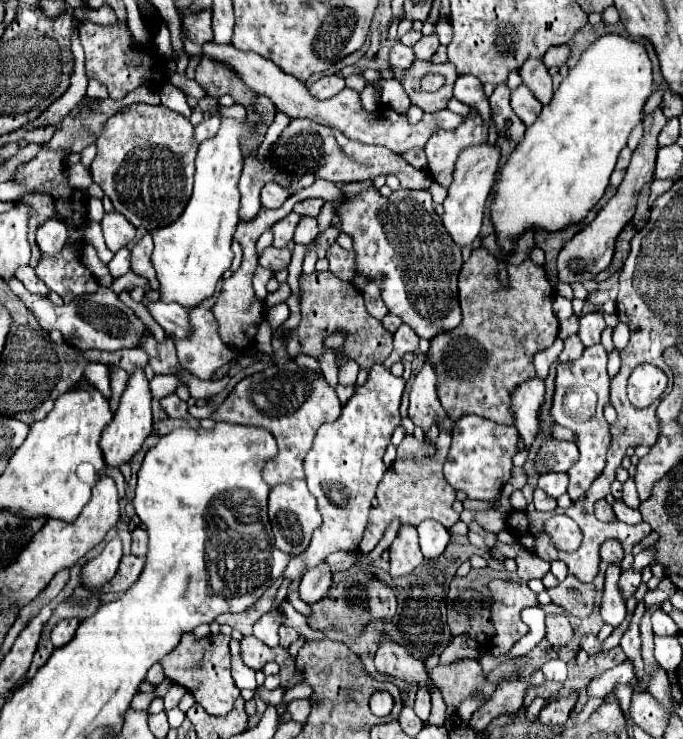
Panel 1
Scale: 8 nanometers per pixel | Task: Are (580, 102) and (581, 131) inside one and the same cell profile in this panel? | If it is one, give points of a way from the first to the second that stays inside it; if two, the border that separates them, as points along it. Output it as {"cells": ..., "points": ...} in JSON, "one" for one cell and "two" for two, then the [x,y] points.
{"cells":"one","points":[[581,117]]}

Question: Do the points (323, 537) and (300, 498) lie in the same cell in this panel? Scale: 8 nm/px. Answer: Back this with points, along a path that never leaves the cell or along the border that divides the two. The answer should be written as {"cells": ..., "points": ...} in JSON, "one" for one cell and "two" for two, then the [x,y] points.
{"cells":"two","points":[[293,556],[300,557],[307,551],[315,529],[318,529],[322,523],[322,515],[319,513],[317,498],[309,491],[307,482],[304,480]]}

